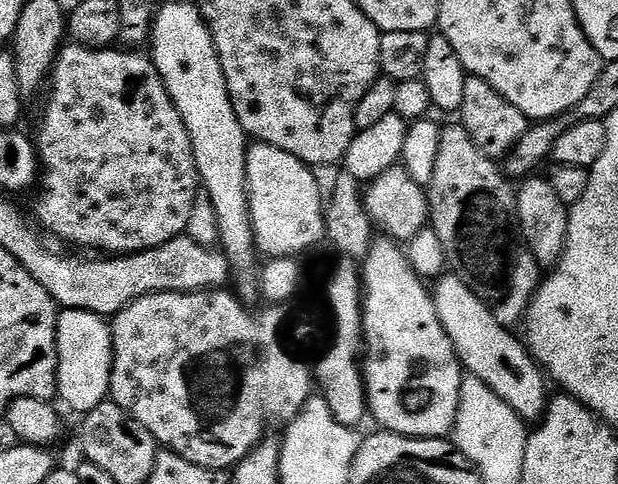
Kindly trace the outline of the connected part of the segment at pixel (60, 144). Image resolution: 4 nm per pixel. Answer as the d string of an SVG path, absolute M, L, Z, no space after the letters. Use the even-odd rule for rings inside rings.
M65 44L52 66L47 93L40 134L34 137L42 166L35 220L69 241L69 246L100 255L141 253L181 236L190 223L200 176L186 123L182 123L151 56L143 57L128 47L91 49Z

